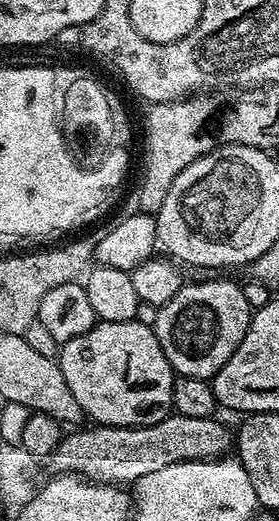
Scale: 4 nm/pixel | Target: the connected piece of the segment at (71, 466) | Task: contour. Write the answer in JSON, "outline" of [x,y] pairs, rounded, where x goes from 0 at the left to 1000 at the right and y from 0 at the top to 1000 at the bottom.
{"outline":[[[638,793],[606,795],[595,806],[566,806],[566,814],[538,814],[534,818],[362,818],[355,814],[319,816],[319,825],[287,825],[276,833],[233,831],[219,839],[215,848],[201,856],[201,864],[179,873],[179,887],[201,906],[269,906],[323,925],[380,925],[391,929],[484,929],[502,916],[534,912],[538,906],[577,904],[581,898],[606,896],[609,891],[638,891],[642,887],[738,887],[749,883],[785,883],[821,869],[839,856],[839,833],[824,823],[814,825],[796,812],[785,810],[785,800],[763,798],[753,802],[713,802],[710,798],[652,798]]]}

